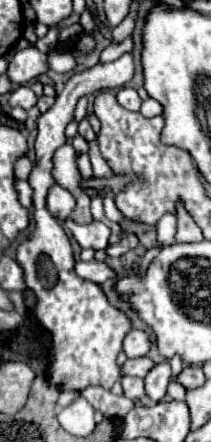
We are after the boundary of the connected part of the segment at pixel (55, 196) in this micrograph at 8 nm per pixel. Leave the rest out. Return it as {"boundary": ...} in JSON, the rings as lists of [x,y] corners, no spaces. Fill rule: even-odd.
{"boundary":[[[53,185],[47,193],[47,209],[59,221],[65,221],[71,215],[71,209],[75,209],[75,197],[71,197],[61,185]]]}

